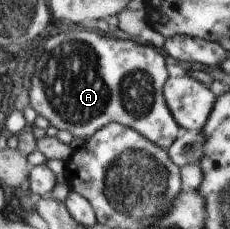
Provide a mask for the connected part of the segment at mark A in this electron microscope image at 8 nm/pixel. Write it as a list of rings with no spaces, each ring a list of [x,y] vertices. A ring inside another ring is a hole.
[[[70,27],[68,31],[52,36],[44,45],[45,53],[36,64],[28,89],[33,109],[47,118],[58,129],[67,129],[74,139],[89,141],[99,130],[113,122],[121,122],[138,129],[151,141],[168,150],[181,136],[181,127],[166,98],[165,86],[169,81],[167,57],[158,48],[141,45],[131,39],[101,35],[82,27]]]

